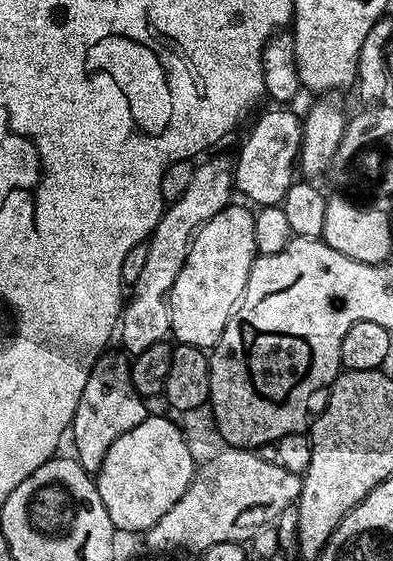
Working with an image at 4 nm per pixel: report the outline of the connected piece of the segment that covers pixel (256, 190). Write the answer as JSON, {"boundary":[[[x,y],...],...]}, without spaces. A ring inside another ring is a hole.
{"boundary":[[[273,108],[261,114],[253,122],[249,135],[241,142],[241,151],[235,157],[233,185],[236,193],[241,194],[254,207],[280,206],[287,192],[293,187],[295,175],[299,170],[301,156],[302,119],[293,108]]]}

